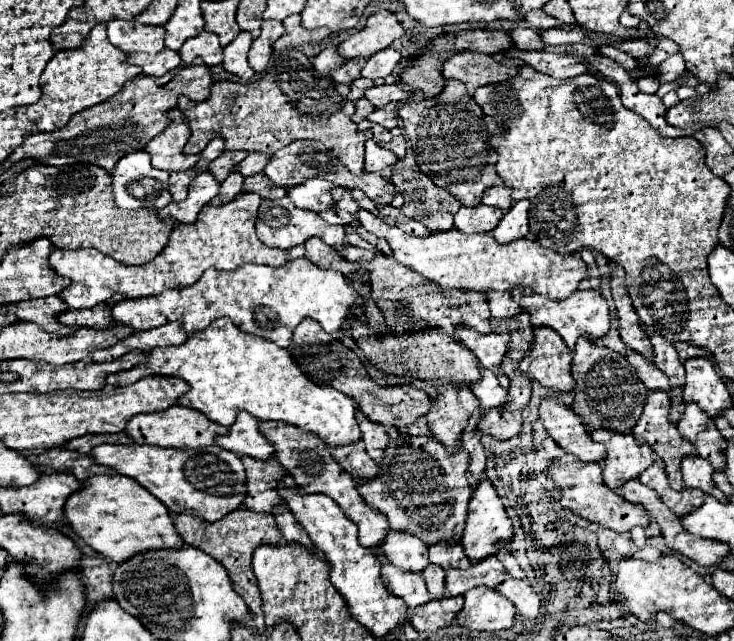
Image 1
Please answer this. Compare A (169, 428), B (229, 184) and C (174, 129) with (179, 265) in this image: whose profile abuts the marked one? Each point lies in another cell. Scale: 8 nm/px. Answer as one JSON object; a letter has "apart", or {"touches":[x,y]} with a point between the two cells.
{"A":"apart","B":{"touches":[226,202]},"C":"apart"}

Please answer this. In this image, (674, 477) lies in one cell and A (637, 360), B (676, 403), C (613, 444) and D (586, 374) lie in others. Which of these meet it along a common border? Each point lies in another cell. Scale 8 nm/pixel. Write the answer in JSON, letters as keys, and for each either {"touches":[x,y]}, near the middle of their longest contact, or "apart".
{"A":{"touches":[659,388]},"B":{"touches":[668,409]},"C":{"touches":[645,442]},"D":{"touches":[640,410]}}

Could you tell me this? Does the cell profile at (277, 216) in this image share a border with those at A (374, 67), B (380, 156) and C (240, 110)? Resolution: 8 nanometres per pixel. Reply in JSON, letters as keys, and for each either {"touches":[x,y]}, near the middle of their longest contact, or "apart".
{"A":"apart","B":"apart","C":"apart"}

